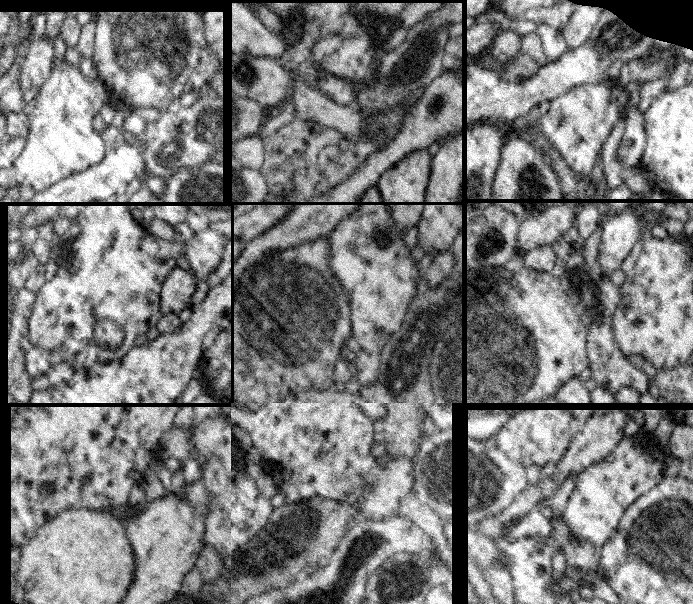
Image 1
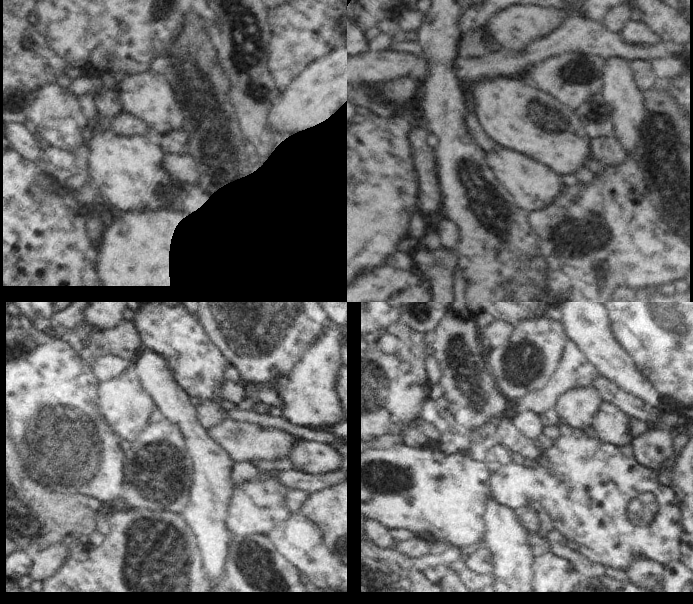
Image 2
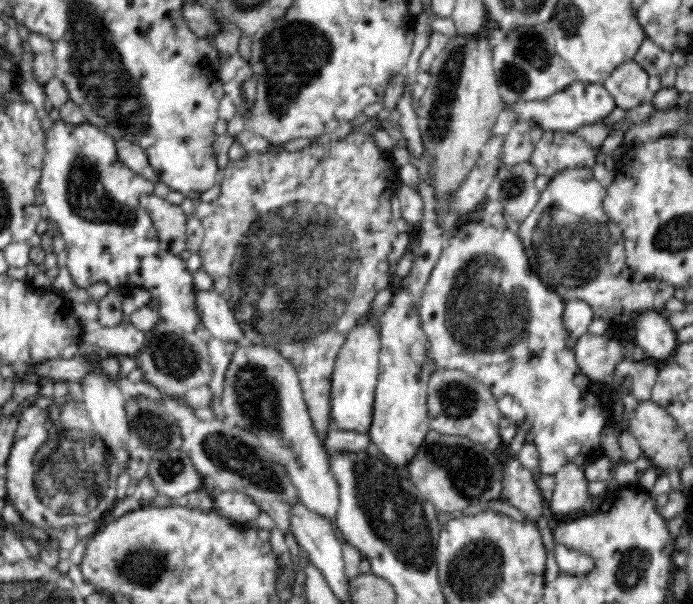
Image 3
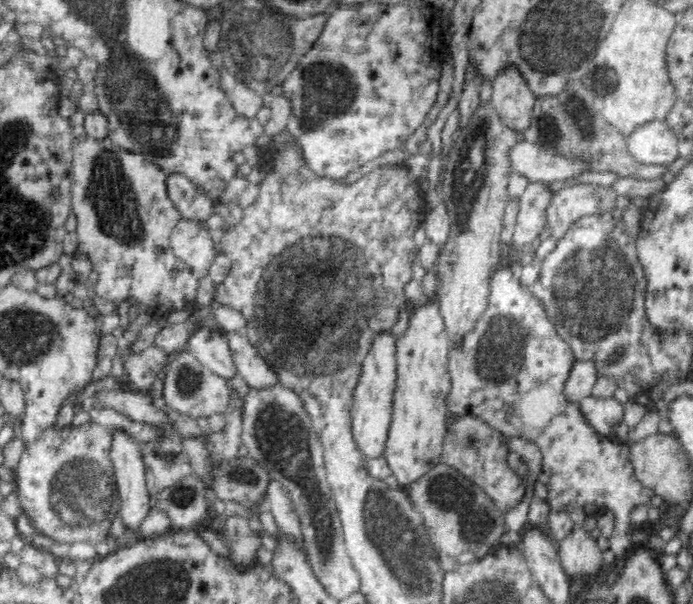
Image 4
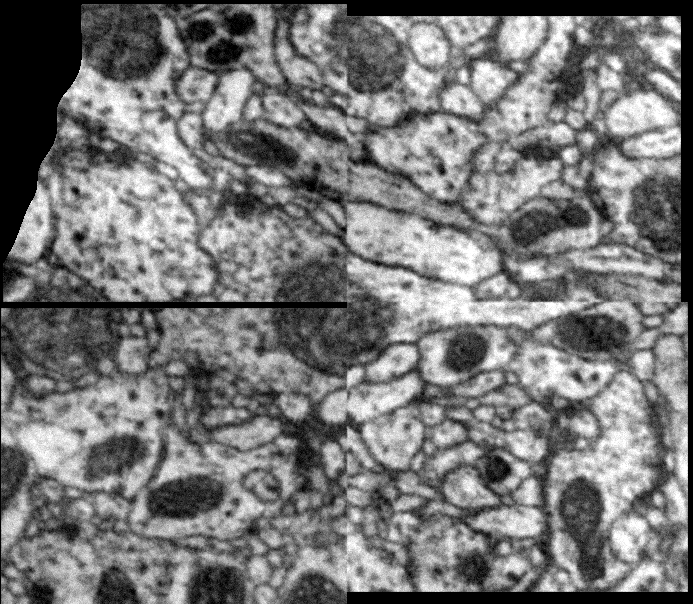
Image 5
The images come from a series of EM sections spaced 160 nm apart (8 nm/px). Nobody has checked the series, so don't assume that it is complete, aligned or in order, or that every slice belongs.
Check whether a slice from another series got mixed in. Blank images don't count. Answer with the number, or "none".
none

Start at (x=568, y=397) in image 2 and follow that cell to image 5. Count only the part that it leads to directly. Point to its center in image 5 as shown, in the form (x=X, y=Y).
(x=396, y=360)

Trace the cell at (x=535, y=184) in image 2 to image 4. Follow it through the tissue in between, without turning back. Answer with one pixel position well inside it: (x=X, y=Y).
(x=372, y=398)

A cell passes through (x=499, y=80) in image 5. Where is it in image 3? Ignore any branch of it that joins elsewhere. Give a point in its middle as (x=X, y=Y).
(x=597, y=356)

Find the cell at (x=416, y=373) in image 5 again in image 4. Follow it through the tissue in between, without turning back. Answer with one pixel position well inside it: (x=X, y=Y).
(x=211, y=347)

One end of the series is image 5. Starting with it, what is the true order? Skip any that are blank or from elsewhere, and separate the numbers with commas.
5, 4, 3, 1, 2

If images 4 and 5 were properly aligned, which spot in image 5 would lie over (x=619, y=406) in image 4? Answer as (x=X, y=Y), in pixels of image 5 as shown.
(x=478, y=48)

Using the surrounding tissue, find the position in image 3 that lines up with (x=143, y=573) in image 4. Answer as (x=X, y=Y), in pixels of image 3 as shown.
(x=135, y=544)

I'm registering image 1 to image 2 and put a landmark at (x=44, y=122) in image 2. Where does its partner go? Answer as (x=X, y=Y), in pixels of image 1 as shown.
(x=211, y=420)

